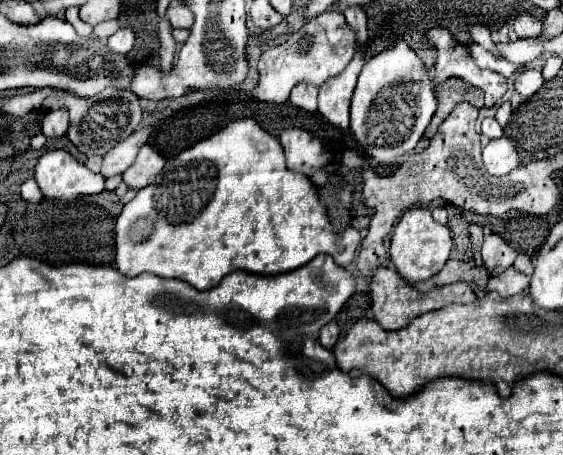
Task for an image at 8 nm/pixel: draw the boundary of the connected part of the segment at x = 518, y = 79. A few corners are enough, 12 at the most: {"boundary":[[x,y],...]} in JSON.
{"boundary":[[521,70],[513,86],[519,94],[531,96],[543,84],[539,70]]}

